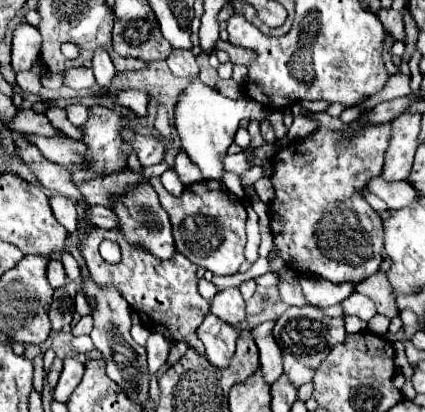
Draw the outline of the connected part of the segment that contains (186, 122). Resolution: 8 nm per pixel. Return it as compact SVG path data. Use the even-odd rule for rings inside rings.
M200 79L192 81L186 91L180 95L176 103L176 129L182 141L182 149L188 157L200 167L204 179L222 181L224 175L224 157L226 149L234 141L234 133L238 131L238 123L244 119L262 121L266 118L268 110L263 105L258 105L250 97L228 99L220 95L216 89L204 85Z

